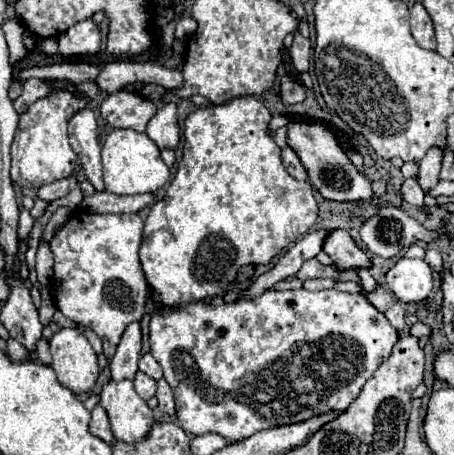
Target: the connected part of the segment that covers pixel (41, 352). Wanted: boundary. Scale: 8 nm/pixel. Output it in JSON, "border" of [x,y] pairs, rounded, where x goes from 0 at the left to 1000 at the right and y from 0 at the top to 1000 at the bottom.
{"border":[[[88,743],[88,747],[84,747],[75,787],[79,787],[84,796],[93,796],[93,800],[110,800],[110,796],[115,796],[115,782],[106,778],[106,747],[101,747],[101,743]]]}

